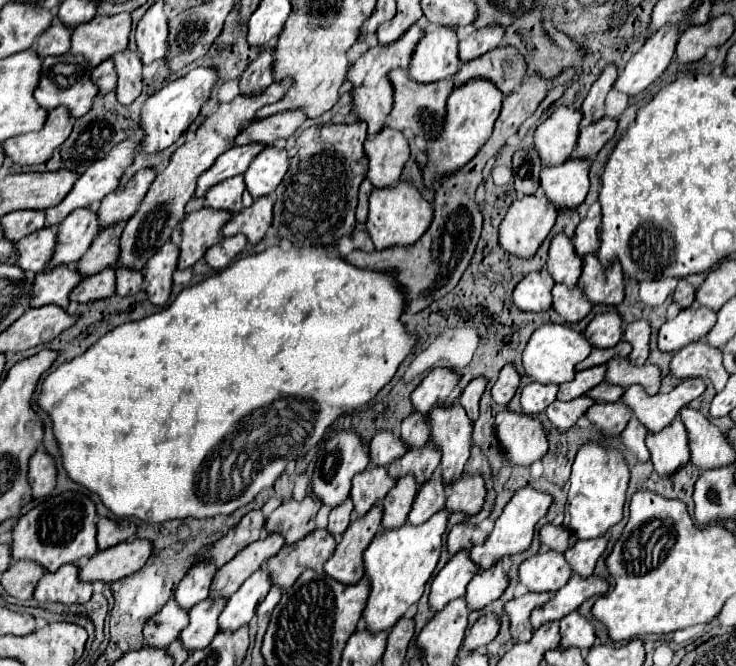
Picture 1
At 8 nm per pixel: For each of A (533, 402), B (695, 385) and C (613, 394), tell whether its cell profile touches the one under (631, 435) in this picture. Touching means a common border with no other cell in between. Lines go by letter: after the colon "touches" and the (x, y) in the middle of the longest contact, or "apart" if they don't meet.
A: apart
B: touches (640, 422)
C: apart

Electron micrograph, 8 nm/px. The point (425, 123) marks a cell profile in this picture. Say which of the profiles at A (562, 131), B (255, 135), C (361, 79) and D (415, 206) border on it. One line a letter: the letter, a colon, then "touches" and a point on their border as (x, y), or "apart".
A: apart
B: apart
C: touches (392, 89)
D: apart

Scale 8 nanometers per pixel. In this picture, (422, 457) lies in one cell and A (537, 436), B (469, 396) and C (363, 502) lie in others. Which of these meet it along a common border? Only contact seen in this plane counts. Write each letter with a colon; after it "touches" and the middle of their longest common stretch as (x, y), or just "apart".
A: apart
B: apart
C: touches (390, 474)

